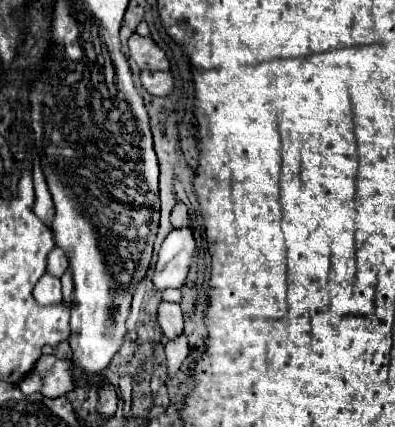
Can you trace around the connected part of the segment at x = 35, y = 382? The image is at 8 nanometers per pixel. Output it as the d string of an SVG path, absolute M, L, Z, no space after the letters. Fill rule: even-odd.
M31 371L31 373L29 373L29 375L19 383L19 389L21 389L25 395L31 395L31 393L39 391L39 389L41 389L41 385L43 385L41 377L39 377L35 371Z

